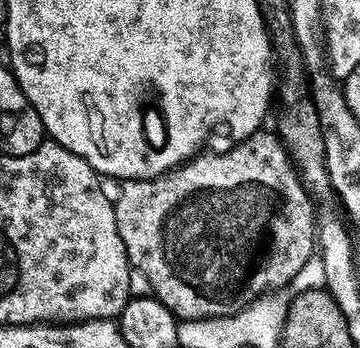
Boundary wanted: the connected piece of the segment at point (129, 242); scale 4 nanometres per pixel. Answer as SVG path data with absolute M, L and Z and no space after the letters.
M259 129L256 134L247 139L235 142L231 151L218 151L215 155L199 153L193 159L169 170L155 179L132 179L121 184L122 192L114 199L116 225L120 229L120 237L124 241L124 249L128 253L131 264L146 274L153 294L161 300L179 320L215 319L225 315L234 315L237 311L255 303L267 293L278 293L281 287L289 285L293 279L301 276L304 265L316 255L316 203L310 200L306 192L307 184L294 165L285 143L273 130Z

